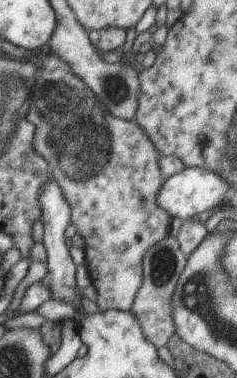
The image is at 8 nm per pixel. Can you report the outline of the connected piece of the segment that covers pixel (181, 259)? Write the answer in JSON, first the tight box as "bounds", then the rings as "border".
{"bounds":[131,236,189,348],"border":[[[166,236],[164,240],[160,240],[152,248],[148,248],[148,252],[144,254],[143,286],[140,288],[134,309],[131,312],[138,318],[146,339],[157,348],[166,347],[166,344],[170,342],[170,338],[177,333],[171,299],[179,278],[186,269],[188,260],[189,256],[182,252],[179,238],[173,236]]]}

